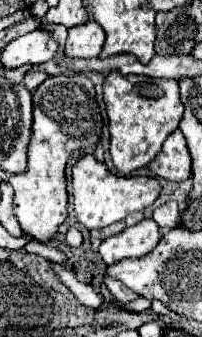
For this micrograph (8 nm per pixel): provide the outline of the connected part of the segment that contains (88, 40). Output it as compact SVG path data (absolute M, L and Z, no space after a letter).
M86 22L68 30L66 54L72 58L94 58L100 54L104 30L96 22Z

